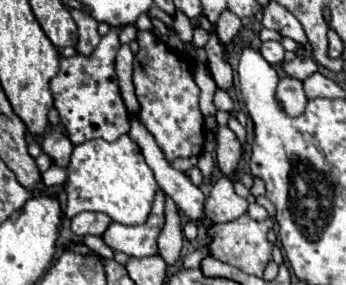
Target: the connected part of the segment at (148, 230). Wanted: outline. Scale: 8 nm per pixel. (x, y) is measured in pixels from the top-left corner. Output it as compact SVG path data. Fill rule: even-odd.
M158 190L146 224L124 226L124 224L112 222L102 238L112 250L120 250L134 258L144 258L144 256L158 254L156 238L162 232L162 226L164 226L164 192Z

